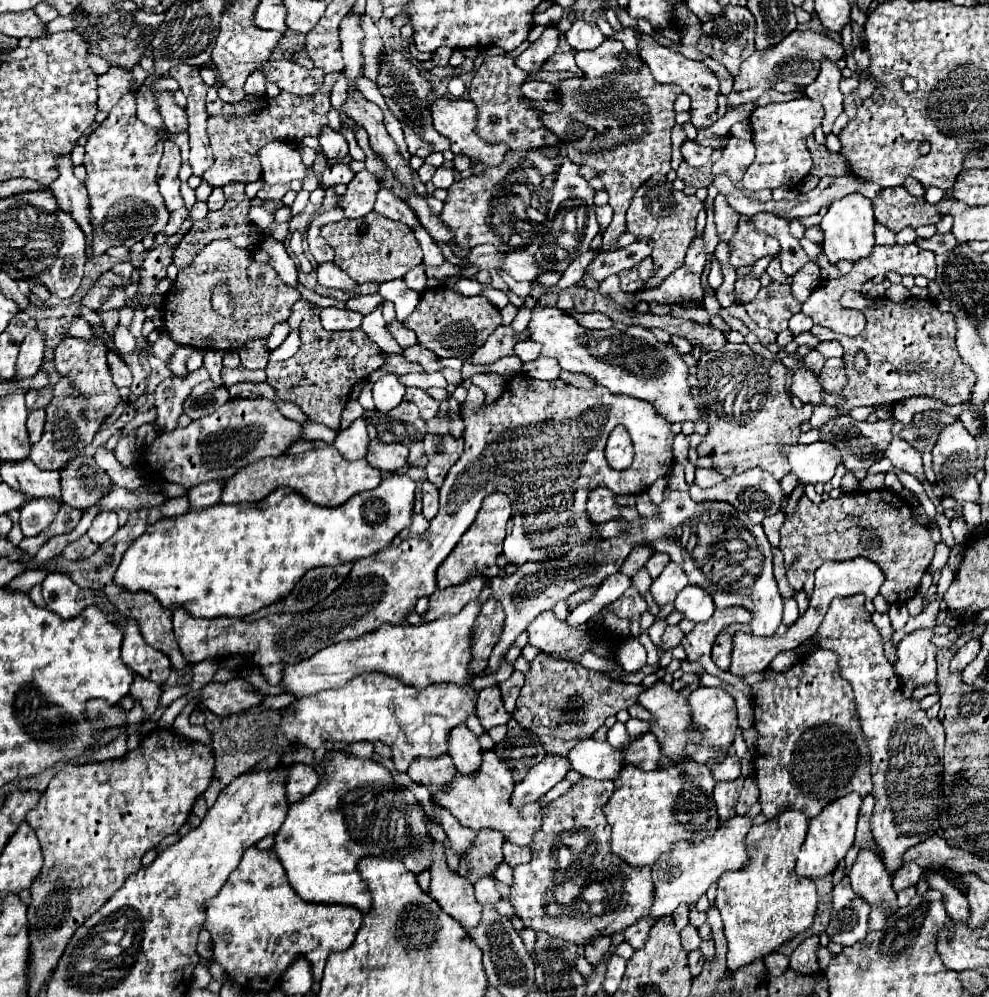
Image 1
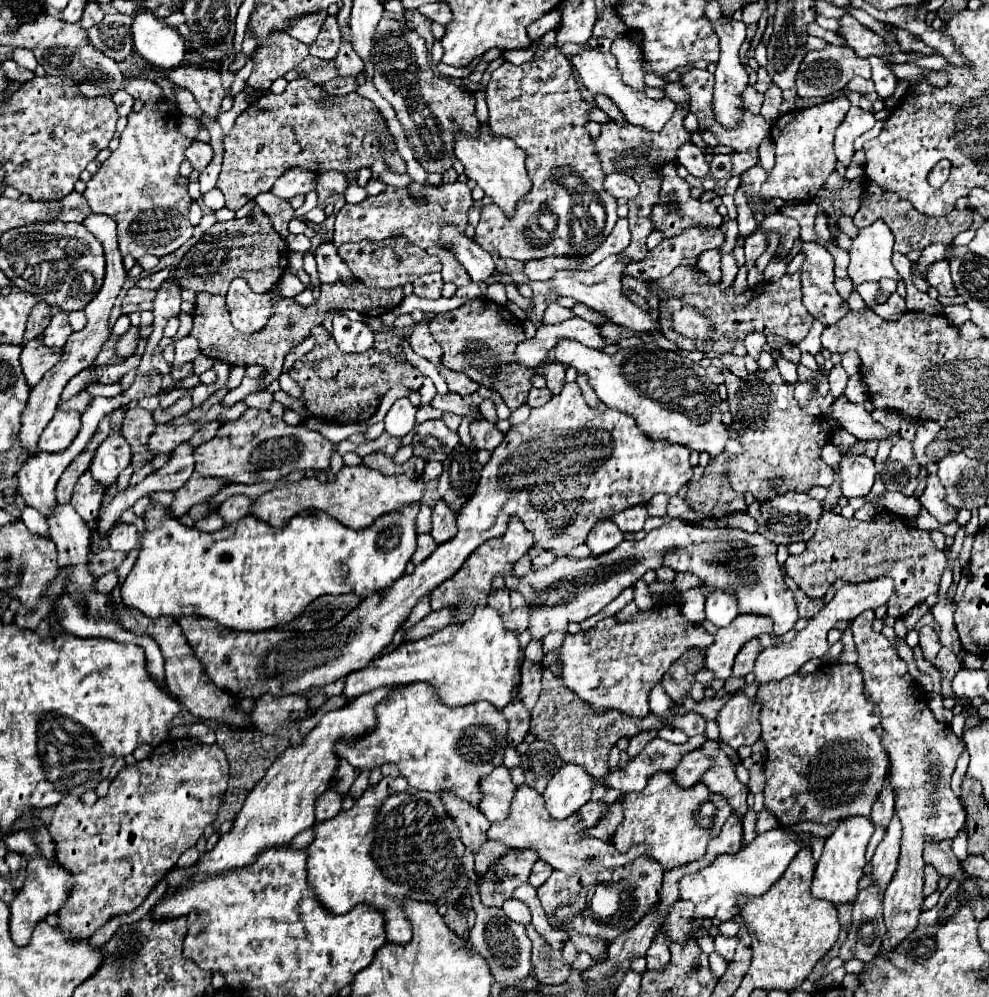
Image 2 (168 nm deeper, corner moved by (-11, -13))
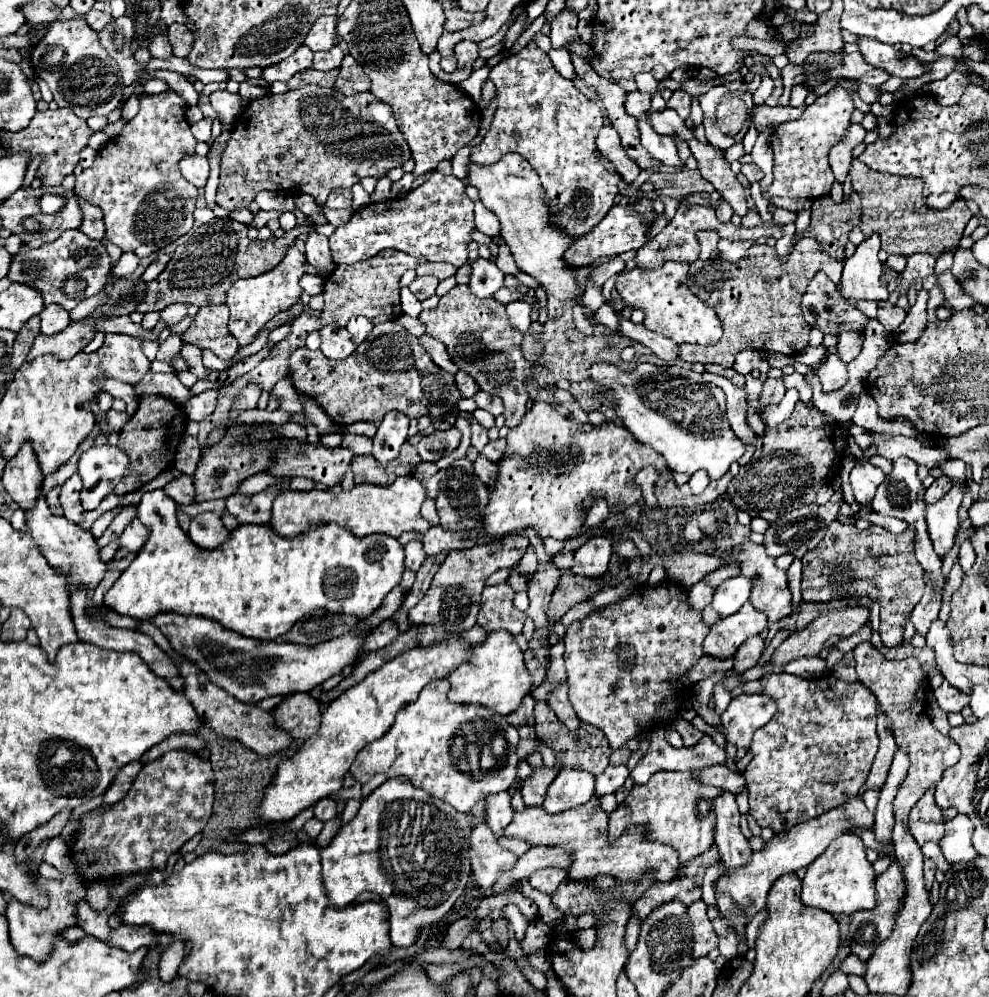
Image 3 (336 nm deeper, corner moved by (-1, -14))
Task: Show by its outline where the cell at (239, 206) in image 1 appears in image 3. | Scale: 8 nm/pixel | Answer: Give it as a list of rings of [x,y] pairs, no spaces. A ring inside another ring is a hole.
[[[308,217],[308,223],[298,225],[283,236],[283,238],[269,238],[265,242],[249,240],[247,226],[229,218],[213,218],[207,224],[199,226],[193,234],[189,234],[187,242],[177,246],[177,250],[171,256],[171,262],[155,278],[149,282],[149,294],[145,296],[145,302],[137,306],[139,312],[155,312],[163,310],[165,306],[173,302],[187,302],[195,306],[215,306],[225,302],[227,288],[237,282],[239,278],[251,278],[257,274],[265,274],[273,270],[293,246],[295,239],[312,230],[313,221]]]

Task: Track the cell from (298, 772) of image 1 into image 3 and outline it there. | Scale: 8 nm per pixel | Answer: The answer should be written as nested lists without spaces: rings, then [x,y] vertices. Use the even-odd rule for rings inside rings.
[[[323,798],[323,800],[319,800],[319,802],[315,804],[315,818],[319,818],[321,822],[327,822],[327,820],[335,818],[335,814],[337,814],[337,804],[335,804],[335,800]]]

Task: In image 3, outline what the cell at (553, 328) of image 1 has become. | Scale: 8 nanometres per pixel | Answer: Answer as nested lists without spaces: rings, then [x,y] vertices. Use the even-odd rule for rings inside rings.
[[[597,362],[589,370],[593,382],[609,388],[609,400],[615,404],[617,414],[621,416],[625,428],[643,444],[655,448],[667,462],[667,468],[673,472],[695,474],[697,470],[705,470],[711,480],[719,480],[733,462],[737,462],[745,446],[733,434],[727,420],[727,398],[721,388],[703,380],[701,374],[687,370],[683,366],[655,366],[655,364],[639,364],[633,372],[621,372],[613,364]]]

